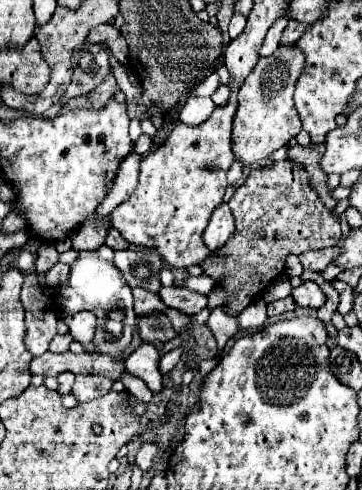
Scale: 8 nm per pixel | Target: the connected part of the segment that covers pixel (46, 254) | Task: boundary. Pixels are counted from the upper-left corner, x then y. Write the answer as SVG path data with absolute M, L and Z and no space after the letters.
M44 243L37 252L36 271L46 273L58 262L58 251L53 243Z

